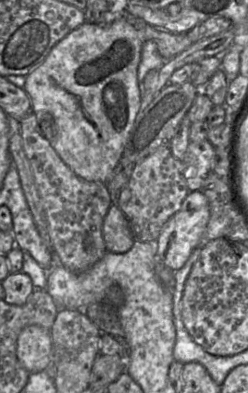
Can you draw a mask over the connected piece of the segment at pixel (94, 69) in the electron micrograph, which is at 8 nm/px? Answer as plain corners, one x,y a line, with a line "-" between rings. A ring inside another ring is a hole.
115,18
105,25
83,23
61,39
50,50
45,60
34,71
25,76
25,85
23,89
30,98
31,111
35,114
48,113
53,117
55,135
50,140
51,147
55,150
66,166
78,177
84,180
106,183
122,156
124,145
133,127
136,116
141,110
141,92
137,78
137,71
141,59
143,44
144,41
140,38
137,30
129,24
125,18

